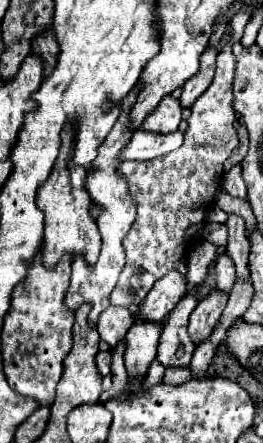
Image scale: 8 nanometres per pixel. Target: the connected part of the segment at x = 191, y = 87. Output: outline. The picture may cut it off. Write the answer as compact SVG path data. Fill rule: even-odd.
M206 48L202 54L202 66L198 70L198 74L194 74L190 80L186 80L186 84L182 86L182 96L180 102L182 106L192 106L194 100L210 86L210 80L214 76L214 68L216 68L216 50L214 48Z

